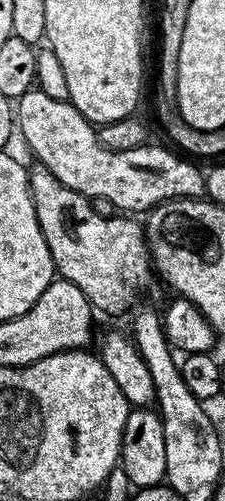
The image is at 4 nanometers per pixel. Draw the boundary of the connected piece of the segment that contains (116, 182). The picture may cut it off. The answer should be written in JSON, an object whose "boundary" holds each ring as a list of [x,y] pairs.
{"boundary":[[[31,89],[26,91],[19,99],[16,101],[16,127],[20,132],[22,131],[22,139],[24,142],[30,146],[30,151],[35,156],[33,157],[37,162],[43,163],[43,165],[50,170],[52,174],[56,176],[60,181],[64,181],[64,185],[68,185],[72,189],[76,189],[82,195],[89,197],[91,200],[99,201],[98,199],[107,199],[114,207],[119,207],[119,212],[122,213],[134,213],[130,211],[142,211],[141,213],[149,212],[150,208],[157,207],[159,203],[166,203],[170,199],[201,199],[206,195],[206,176],[204,174],[203,168],[200,169],[197,167],[194,162],[189,158],[183,157],[181,154],[169,151],[166,147],[153,147],[153,145],[147,145],[145,147],[137,147],[136,149],[128,149],[127,151],[113,151],[105,147],[101,141],[98,140],[98,133],[95,127],[95,124],[89,123],[86,118],[76,108],[74,104],[65,100],[57,99],[56,97],[48,97],[48,93],[37,89]]]}

